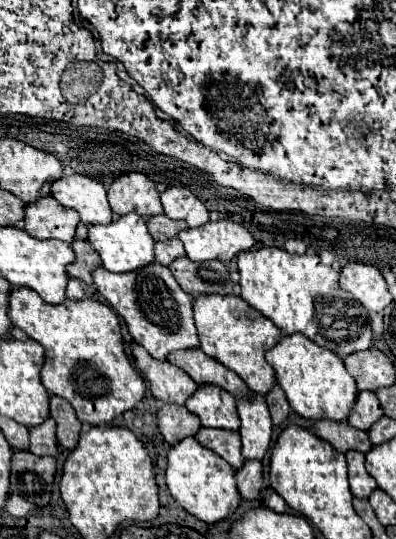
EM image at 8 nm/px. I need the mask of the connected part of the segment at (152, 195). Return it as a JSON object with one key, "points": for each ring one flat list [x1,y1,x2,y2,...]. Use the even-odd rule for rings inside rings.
{"points":[[135,171,135,173,125,173,117,177,111,183,107,197,115,215,127,215,131,211,139,215,163,213,159,191,145,173]]}

